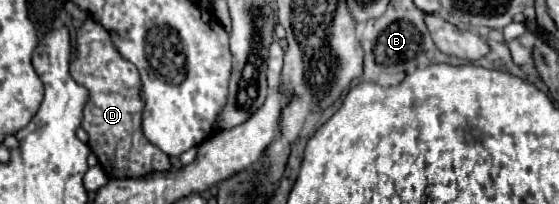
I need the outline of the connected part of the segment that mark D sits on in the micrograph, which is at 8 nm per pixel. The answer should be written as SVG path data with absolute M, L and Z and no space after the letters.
M88 18L82 28L78 30L78 56L70 66L70 74L72 78L86 86L90 92L88 104L84 108L84 120L82 120L82 128L88 134L88 146L90 150L98 156L98 162L102 166L102 170L106 172L108 178L138 178L144 176L148 172L154 170L170 170L170 158L156 148L154 144L148 142L148 138L142 134L142 112L144 112L144 100L142 100L142 82L138 76L138 70L132 62L128 62L126 58L122 58L122 54L116 50L116 46L112 44L112 38L108 34L106 28L102 28L98 22L94 22L92 18Z

